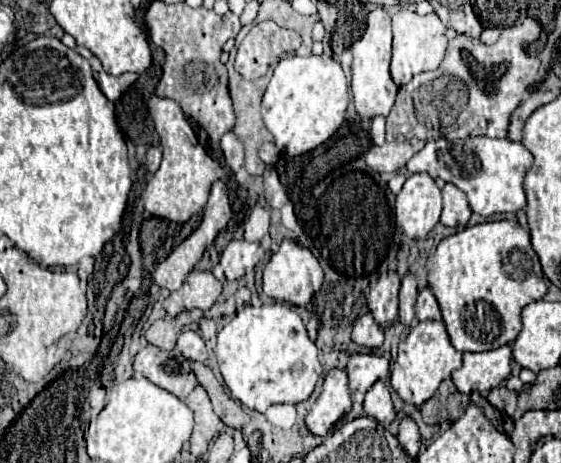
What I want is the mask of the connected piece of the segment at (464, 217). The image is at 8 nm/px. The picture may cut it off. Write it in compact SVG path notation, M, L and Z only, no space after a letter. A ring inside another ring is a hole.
M446 184L442 188L442 196L444 196L444 210L442 210L440 222L444 226L452 226L458 230L464 228L470 220L470 214L472 214L464 192L460 188L456 188L454 184Z

